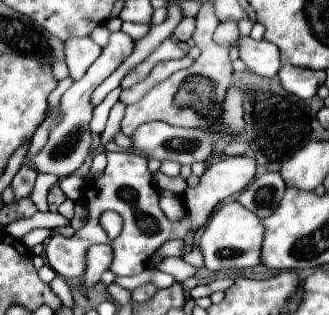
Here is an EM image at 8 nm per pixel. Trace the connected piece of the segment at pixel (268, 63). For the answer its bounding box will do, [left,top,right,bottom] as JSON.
[239,37,281,77]

